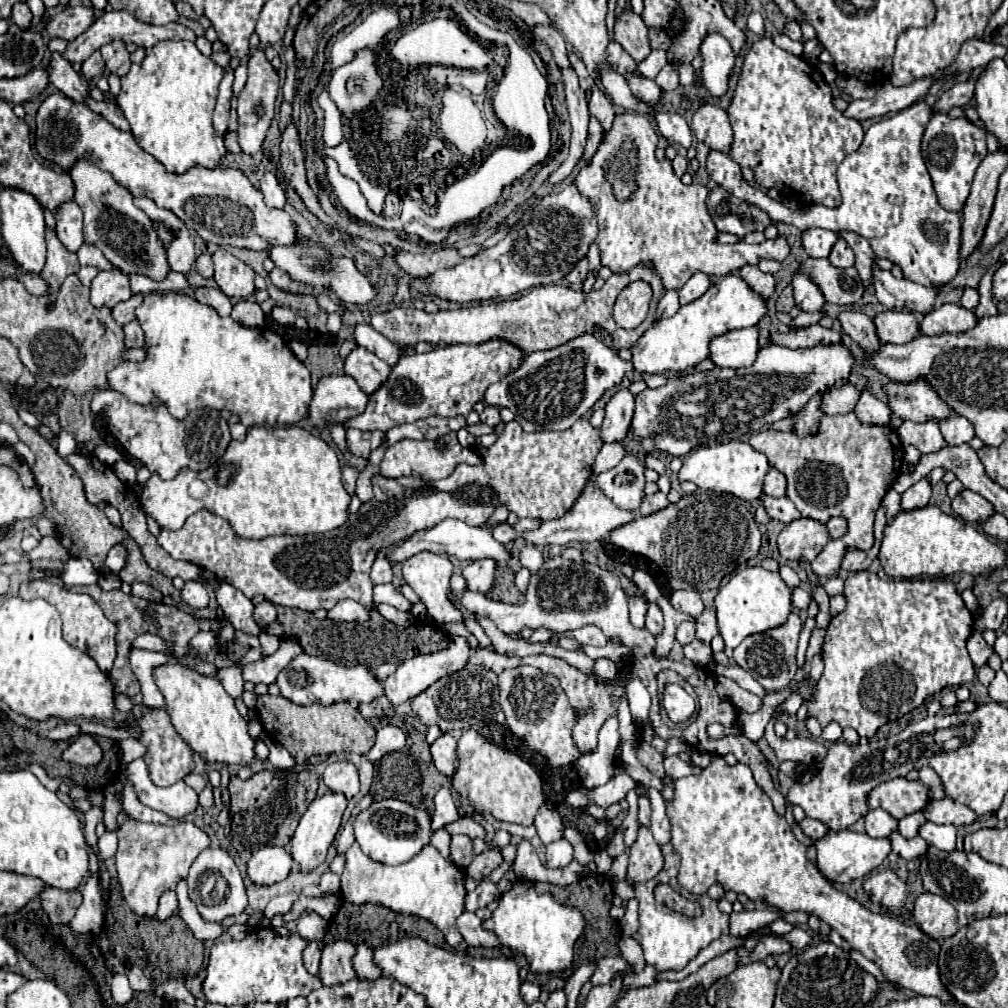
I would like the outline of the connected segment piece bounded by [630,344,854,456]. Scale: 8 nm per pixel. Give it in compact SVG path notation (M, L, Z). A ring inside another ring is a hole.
M774 344L762 348L750 368L714 368L678 376L660 388L646 388L636 396L630 432L636 440L650 436L654 446L670 456L686 456L698 446L738 440L740 436L754 434L786 418L788 412L800 410L816 392L846 384L852 368L854 358L844 344L806 350ZM668 406L674 406L674 416L670 416L672 422L668 422Z

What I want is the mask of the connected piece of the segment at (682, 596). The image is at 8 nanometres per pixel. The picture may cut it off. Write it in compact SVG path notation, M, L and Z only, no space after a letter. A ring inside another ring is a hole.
M674 590L670 594L670 604L676 610L680 610L684 614L690 614L694 618L698 618L704 610L704 604L702 604L700 594L696 590Z

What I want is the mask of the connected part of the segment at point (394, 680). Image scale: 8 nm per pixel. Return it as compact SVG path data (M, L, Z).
M452 636L448 648L438 650L438 652L432 652L432 654L420 654L420 656L414 656L412 660L402 662L402 664L398 666L398 670L384 680L386 698L388 698L392 704L402 704L402 702L406 702L406 700L412 700L414 696L418 696L420 692L424 692L428 686L432 686L432 684L434 684L436 680L440 680L442 676L448 676L448 674L452 674L452 672L456 672L456 670L466 668L470 656L472 656L472 648L470 648L468 640L466 640L464 636Z

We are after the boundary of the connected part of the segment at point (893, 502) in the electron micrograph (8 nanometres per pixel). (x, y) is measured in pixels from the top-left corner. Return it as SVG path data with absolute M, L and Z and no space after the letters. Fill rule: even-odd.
M894 490L888 492L888 494L884 496L884 506L886 506L886 510L888 510L888 514L886 514L888 522L894 520L896 512L902 510L902 506L900 506L900 498L902 498L902 494L898 494L898 492L894 492Z

